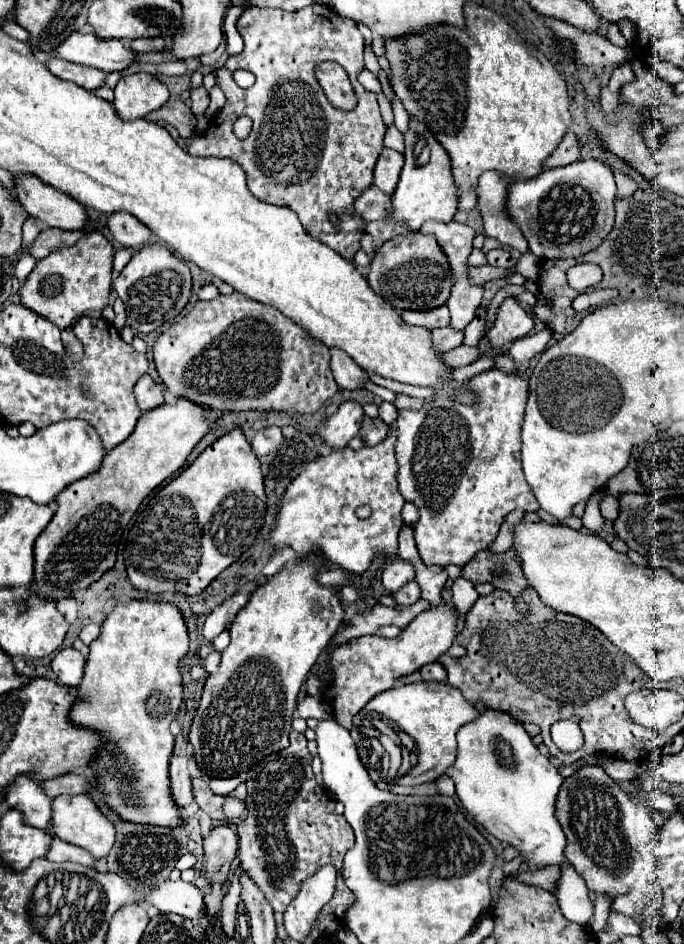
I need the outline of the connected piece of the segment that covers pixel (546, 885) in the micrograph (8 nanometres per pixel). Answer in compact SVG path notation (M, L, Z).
M542 868L542 870L522 870L516 874L516 880L528 884L528 886L538 886L544 890L554 890L554 884L558 880L558 870L556 868Z

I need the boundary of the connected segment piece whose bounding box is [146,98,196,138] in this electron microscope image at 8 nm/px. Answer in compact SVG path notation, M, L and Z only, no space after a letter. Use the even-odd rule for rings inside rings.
M168 100L162 108L154 110L150 116L146 116L150 122L166 122L172 124L182 138L190 138L196 128L196 116L182 100Z

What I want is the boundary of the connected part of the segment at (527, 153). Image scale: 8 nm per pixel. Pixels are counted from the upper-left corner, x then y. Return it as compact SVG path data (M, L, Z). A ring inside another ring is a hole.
M468 2L464 6L466 30L454 26L430 28L424 34L386 42L390 62L388 76L404 108L416 120L428 124L452 160L452 174L460 190L460 210L472 210L478 204L478 176L486 170L500 172L510 180L528 180L544 170L544 160L558 148L572 116L568 112L566 80L556 72L550 60L534 46L526 44L516 30L496 12Z

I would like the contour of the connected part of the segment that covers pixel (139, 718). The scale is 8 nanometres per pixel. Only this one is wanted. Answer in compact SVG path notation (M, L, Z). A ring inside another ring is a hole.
M130 600L114 606L102 624L100 638L90 644L84 678L78 686L78 696L70 710L70 720L74 726L82 726L100 734L102 746L96 752L98 756L88 762L90 782L96 790L102 792L106 806L114 810L124 822L164 828L184 826L184 818L170 790L168 760L174 750L170 722L182 704L182 676L178 662L186 656L188 642L186 624L174 604Z

